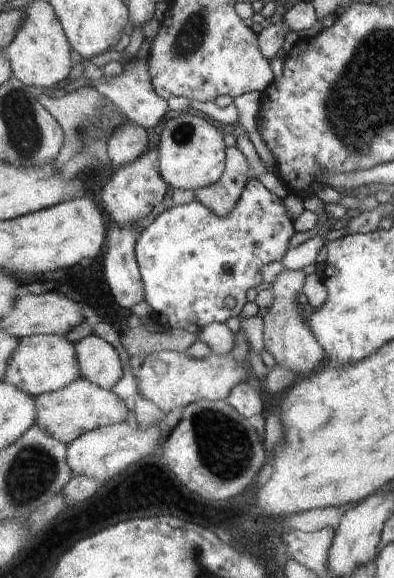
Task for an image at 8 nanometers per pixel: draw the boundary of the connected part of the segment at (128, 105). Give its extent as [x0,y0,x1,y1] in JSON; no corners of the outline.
[81,59,170,129]

